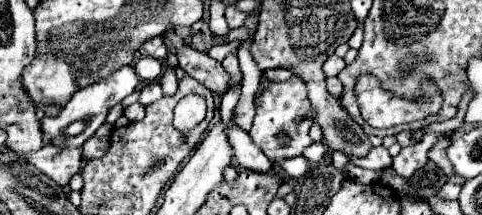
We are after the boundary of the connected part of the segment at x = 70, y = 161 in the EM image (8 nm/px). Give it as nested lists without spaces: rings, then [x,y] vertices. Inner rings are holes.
[[[44,144],[42,150],[38,150],[34,156],[26,158],[30,164],[34,164],[40,172],[44,172],[48,178],[52,178],[58,186],[68,186],[70,178],[80,172],[82,168],[82,152],[80,148],[54,148],[52,144]]]

